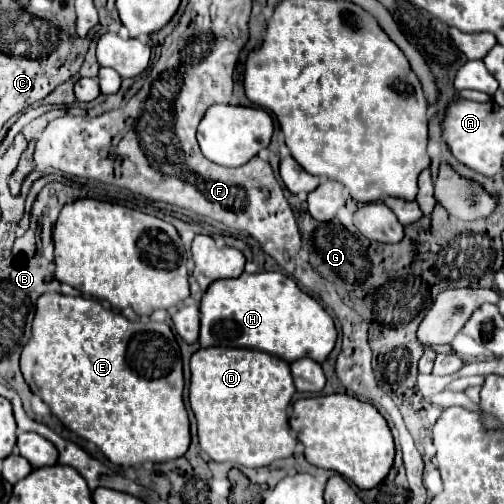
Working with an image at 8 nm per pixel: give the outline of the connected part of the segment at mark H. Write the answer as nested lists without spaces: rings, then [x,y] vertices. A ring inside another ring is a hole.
[[[279,272],[247,274],[239,278],[215,280],[201,298],[201,348],[209,346],[239,346],[255,348],[285,362],[295,362],[303,356],[323,362],[335,346],[337,330],[333,318],[323,306],[305,294],[293,278]]]

